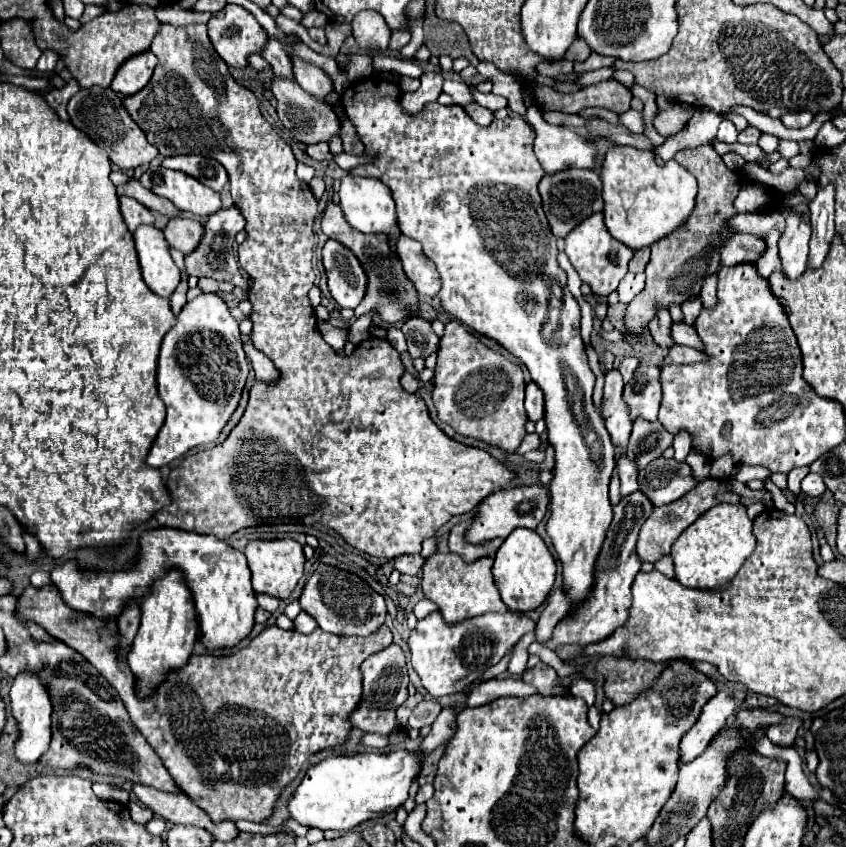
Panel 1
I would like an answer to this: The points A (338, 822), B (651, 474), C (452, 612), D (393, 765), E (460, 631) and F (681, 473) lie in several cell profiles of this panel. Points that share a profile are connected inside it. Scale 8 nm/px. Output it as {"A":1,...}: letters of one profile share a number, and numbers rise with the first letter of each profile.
{"A":1,"B":2,"C":3,"D":1,"E":4,"F":2}

